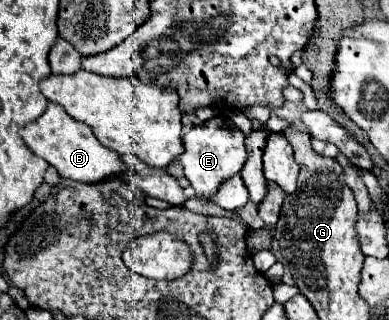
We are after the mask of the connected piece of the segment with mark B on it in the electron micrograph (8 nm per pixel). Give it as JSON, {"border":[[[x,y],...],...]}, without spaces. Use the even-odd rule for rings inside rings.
{"border":[[[49,102],[47,110],[35,120],[29,122],[21,130],[21,138],[29,146],[31,152],[47,160],[51,166],[57,168],[61,178],[85,182],[85,184],[97,184],[103,182],[105,178],[117,178],[129,174],[129,168],[123,164],[121,156],[117,156],[113,150],[105,148],[93,134],[93,130],[83,124],[73,120],[63,106]]]}

